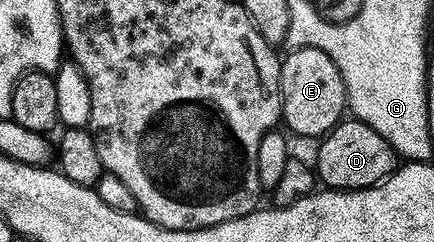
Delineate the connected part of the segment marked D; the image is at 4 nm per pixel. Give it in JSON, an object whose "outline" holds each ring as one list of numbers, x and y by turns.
{"outline":[[344,121,339,127,334,128,331,135,327,136,319,144,320,156,314,162,315,170,318,172,318,179,325,188,333,191,365,191,371,187,377,187,385,179,395,175,398,170,398,156,392,147,374,129,359,121]]}

